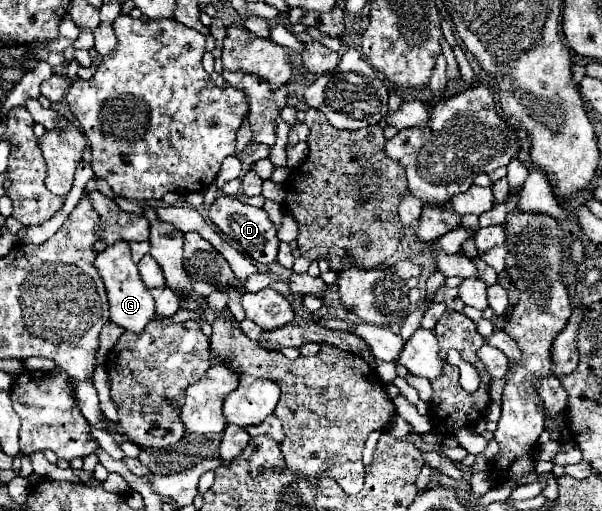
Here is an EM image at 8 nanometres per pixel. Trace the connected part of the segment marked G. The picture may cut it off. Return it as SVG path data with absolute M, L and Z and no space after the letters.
M120 241L120 243L114 243L114 245L106 247L104 251L100 251L96 255L96 269L106 285L108 303L110 303L110 321L126 331L142 333L144 327L156 317L156 303L140 279L138 267L130 259L128 243Z

